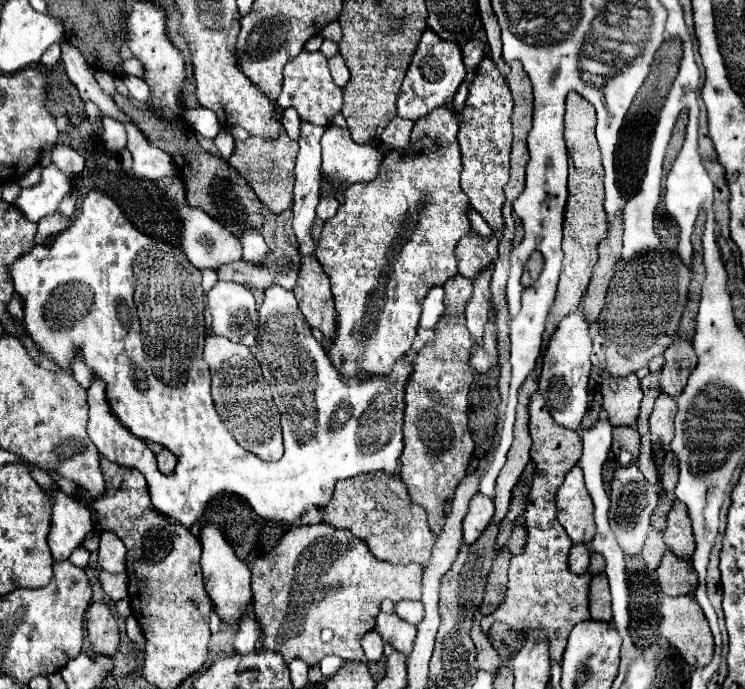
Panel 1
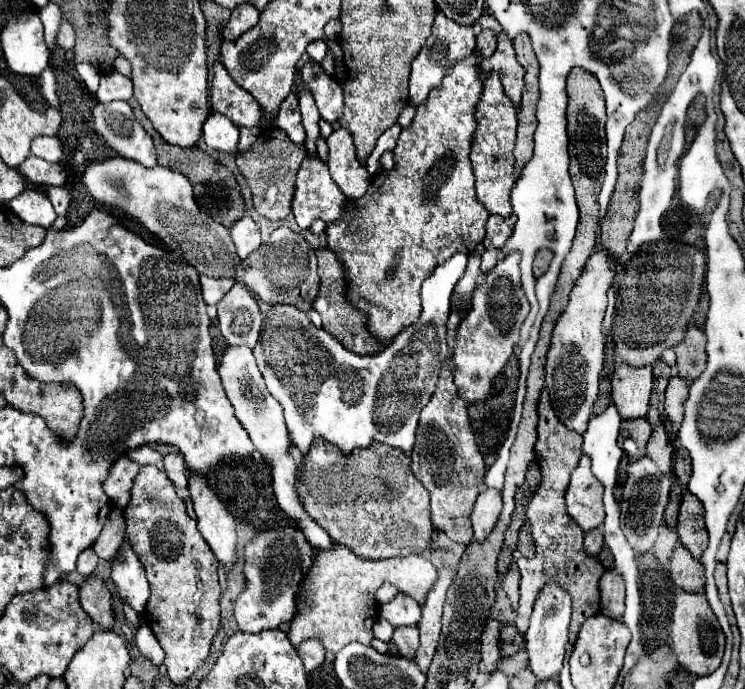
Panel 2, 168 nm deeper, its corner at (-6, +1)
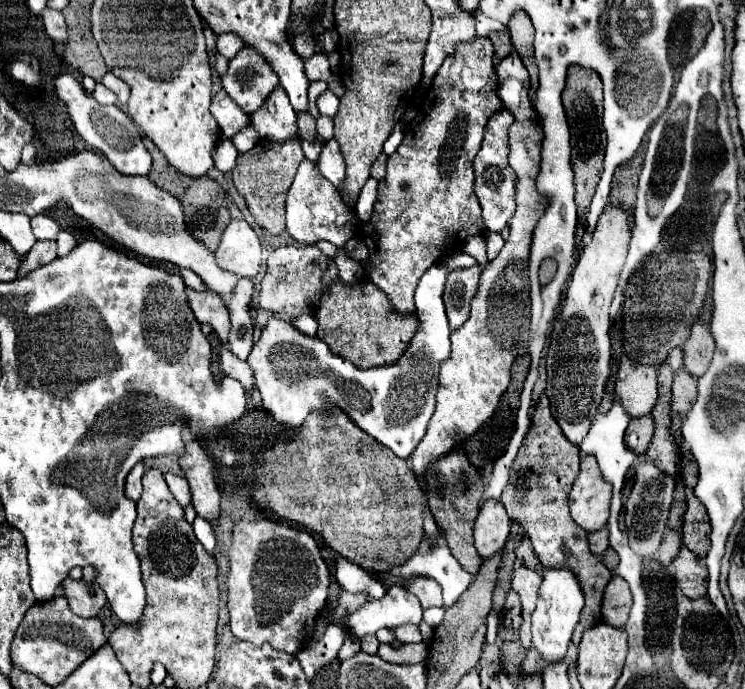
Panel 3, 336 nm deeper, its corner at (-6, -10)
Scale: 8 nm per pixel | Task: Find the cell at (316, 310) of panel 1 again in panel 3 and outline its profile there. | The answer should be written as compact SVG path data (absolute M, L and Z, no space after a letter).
M336 280L330 290L322 296L320 308L316 312L318 338L326 342L332 354L342 356L356 364L358 368L374 368L394 364L408 348L412 336L416 334L420 320L416 314L400 314L392 308L388 296L372 282L356 284L356 288L346 288Z

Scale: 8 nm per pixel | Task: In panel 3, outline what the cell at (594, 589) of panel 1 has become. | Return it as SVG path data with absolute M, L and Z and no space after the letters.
M612 576L610 584L604 590L604 602L602 602L604 622L614 628L622 628L628 620L630 606L632 606L632 592L628 588L628 582L620 576Z

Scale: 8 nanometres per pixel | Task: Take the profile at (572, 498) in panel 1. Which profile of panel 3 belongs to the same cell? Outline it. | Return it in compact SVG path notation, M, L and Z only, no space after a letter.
M584 456L580 464L580 474L574 480L570 492L570 512L572 518L586 530L594 532L606 526L610 516L610 498L612 486L600 474L596 458Z

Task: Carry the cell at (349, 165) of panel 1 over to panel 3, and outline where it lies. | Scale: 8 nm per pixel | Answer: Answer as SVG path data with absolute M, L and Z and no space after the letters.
M320 116L316 130L318 130L318 134L320 134L324 140L330 140L330 138L332 138L332 126L334 126L334 124L332 124L332 118Z

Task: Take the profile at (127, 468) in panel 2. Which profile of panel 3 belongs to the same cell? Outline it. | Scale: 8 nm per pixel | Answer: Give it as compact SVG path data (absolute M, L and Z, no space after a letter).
M138 462L126 476L126 496L132 500L138 500L142 494L142 482L140 482L142 474L144 474L144 464Z

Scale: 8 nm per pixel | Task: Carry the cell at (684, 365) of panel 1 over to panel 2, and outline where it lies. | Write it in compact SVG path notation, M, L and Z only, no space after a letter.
M690 327L684 341L674 347L676 351L676 369L678 377L684 381L694 381L700 377L702 369L706 367L706 335L698 327Z

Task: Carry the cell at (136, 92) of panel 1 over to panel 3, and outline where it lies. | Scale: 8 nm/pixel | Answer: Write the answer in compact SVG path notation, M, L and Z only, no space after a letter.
M96 84L94 88L94 98L100 102L100 104L116 104L116 94L110 92L104 84Z

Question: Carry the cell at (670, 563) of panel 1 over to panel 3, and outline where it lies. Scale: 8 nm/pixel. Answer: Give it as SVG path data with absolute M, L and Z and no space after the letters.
M682 546L680 554L674 560L674 568L676 568L676 582L680 586L680 590L688 596L688 598L704 598L706 596L706 588L708 588L708 570L706 566L700 564L700 558L690 552L686 546Z

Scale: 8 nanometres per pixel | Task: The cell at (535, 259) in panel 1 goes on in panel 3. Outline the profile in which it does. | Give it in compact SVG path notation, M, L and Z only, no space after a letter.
M546 258L542 262L542 266L540 266L540 284L546 286L554 278L554 274L556 274L556 262L550 260L550 258Z

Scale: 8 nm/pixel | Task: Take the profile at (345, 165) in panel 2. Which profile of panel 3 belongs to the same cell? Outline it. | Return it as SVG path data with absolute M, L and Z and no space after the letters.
M334 138L324 142L320 158L318 158L318 168L324 174L324 178L330 180L336 188L342 184L342 180L344 180L344 160L342 160L340 146Z

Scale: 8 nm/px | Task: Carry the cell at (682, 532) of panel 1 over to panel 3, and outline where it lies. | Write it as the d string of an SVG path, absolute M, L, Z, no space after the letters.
M688 494L688 508L684 514L682 542L690 548L698 558L704 558L710 550L710 520L706 508L694 494Z

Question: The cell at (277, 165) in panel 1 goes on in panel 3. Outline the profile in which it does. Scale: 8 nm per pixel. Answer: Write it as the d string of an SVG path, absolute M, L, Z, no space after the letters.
M262 138L250 152L240 154L236 158L236 166L232 168L232 178L238 194L246 200L250 214L256 218L258 226L268 230L270 234L284 232L284 200L286 192L292 186L296 168L304 160L304 152L300 146L300 138L292 138L286 142L272 142Z

